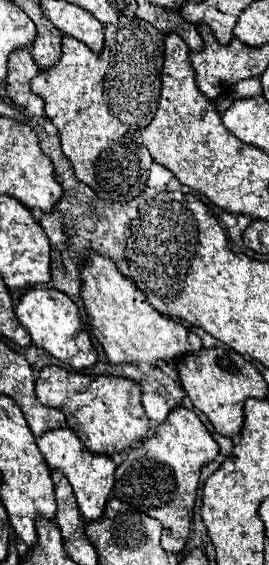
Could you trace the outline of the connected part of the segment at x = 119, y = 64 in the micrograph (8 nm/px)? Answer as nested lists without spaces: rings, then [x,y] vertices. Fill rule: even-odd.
[[[130,17],[118,19],[118,23],[110,23],[104,27],[104,51],[94,55],[84,43],[78,39],[64,35],[62,37],[62,57],[60,61],[40,71],[32,79],[32,91],[36,91],[44,99],[44,111],[48,119],[56,125],[62,151],[72,161],[76,177],[86,183],[100,197],[110,195],[110,201],[130,201],[140,195],[146,183],[148,169],[152,165],[152,157],[144,145],[126,145],[126,137],[130,133],[140,133],[154,117],[156,105],[160,99],[160,71],[164,61],[164,35],[150,23]],[[110,141],[120,141],[122,147],[104,149]]]

